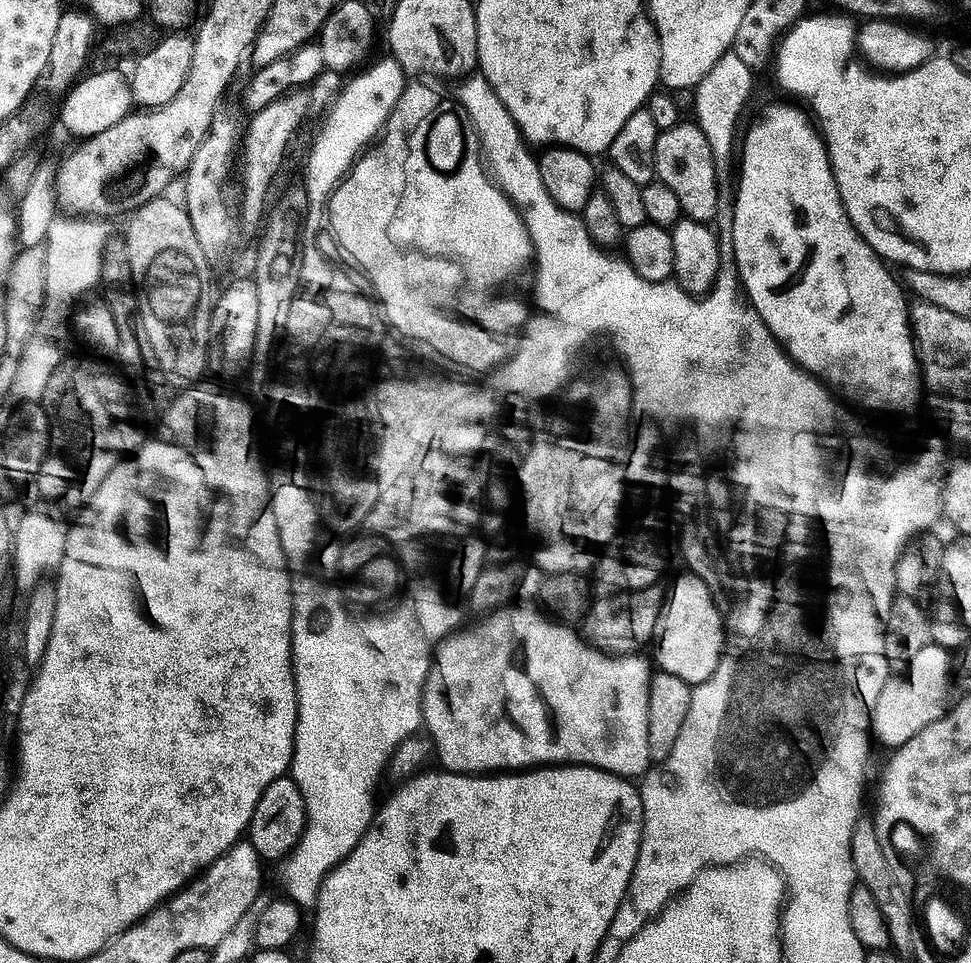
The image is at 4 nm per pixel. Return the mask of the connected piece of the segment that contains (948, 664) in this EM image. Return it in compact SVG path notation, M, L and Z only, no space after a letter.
M933 642L924 650L915 655L907 671L896 674L888 681L882 690L875 708L872 710L872 727L875 739L880 740L888 747L895 750L902 747L910 738L922 734L926 726L934 726L946 713L952 711L952 682L954 686L953 653L949 649L940 647Z

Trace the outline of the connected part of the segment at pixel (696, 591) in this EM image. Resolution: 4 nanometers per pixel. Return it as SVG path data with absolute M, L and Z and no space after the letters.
M691 574L676 580L672 592L667 593L664 611L660 616L658 643L663 671L682 678L693 686L706 682L718 670L726 647L726 616L706 590L706 582Z

